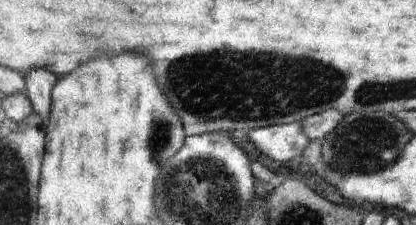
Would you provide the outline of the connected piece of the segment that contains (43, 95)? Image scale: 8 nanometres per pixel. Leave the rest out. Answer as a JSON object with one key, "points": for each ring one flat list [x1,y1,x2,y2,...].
{"points":[[34,69,25,75,27,96,31,100,33,112,39,114,48,123,51,111,51,88,56,84,58,76,46,69]]}

